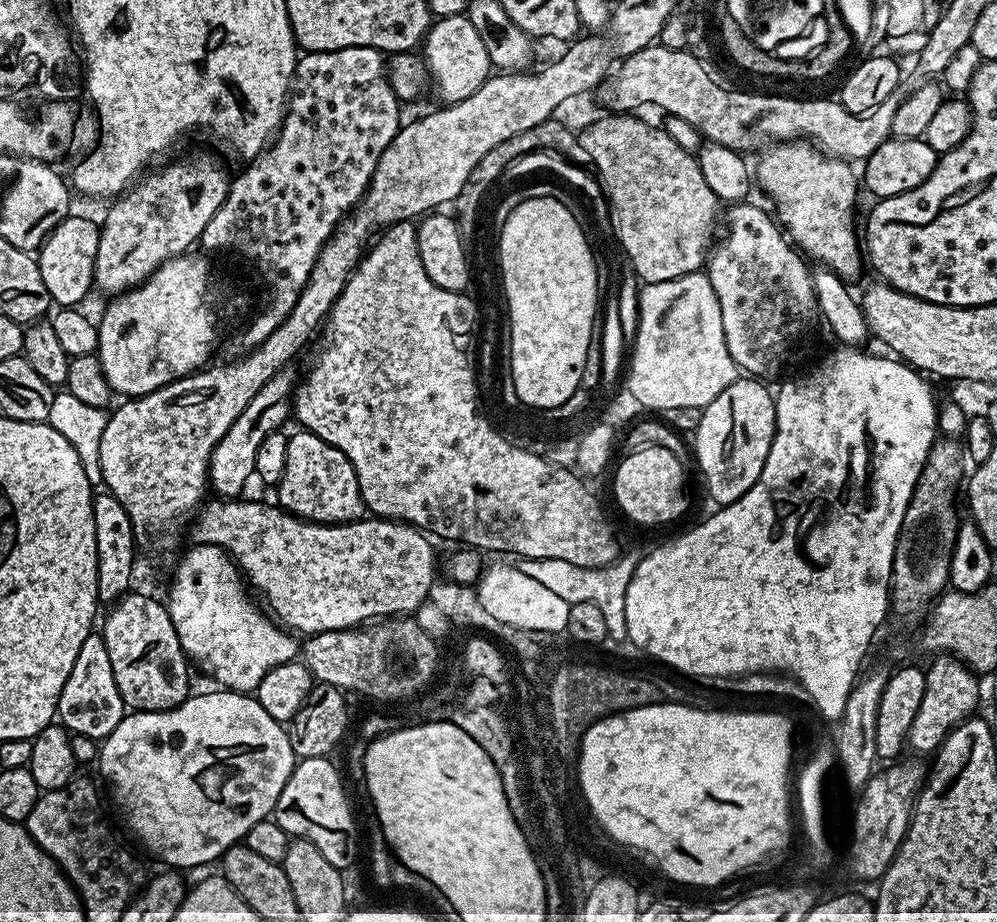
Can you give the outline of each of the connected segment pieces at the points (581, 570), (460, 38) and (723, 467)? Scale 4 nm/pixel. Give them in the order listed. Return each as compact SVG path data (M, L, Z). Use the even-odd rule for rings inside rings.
M632 550L628 554L627 552L623 553L615 563L602 568L580 567L562 559L522 558L517 561L516 567L522 573L528 574L528 576L566 600L568 604L594 602L595 605L599 606L602 614L605 615L608 640L611 643L625 643L628 637L628 627L625 624L626 590L629 588L629 582L631 582L632 576L643 557L642 552Z
M464 14L439 17L424 37L423 48L422 59L431 83L436 83L436 92L445 105L457 104L473 96L487 82L494 68L481 35Z
M737 378L714 402L710 402L699 413L700 421L696 424L696 460L700 463L700 472L704 475L704 484L712 495L716 506L733 504L762 474L762 466L766 466L766 458L770 454L770 446L776 433L776 401L773 393L768 392L767 383L756 378Z

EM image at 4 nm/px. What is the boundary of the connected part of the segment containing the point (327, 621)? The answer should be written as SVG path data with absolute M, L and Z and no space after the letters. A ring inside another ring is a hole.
M212 498L212 501L209 499L207 503L199 509L195 519L191 521L191 524L193 523L193 541L195 541L196 544L213 544L214 546L224 549L224 551L232 557L236 567L239 568L241 573L246 577L247 583L251 585L253 589L256 587L257 590L268 599L269 609L267 608L267 611L271 613L289 633L301 634L300 632L304 632L303 635L305 637L310 637L319 632L337 632L343 628L359 628L367 625L369 622L375 621L377 618L403 617L405 614L415 613L419 605L429 599L430 594L428 594L428 591L432 588L432 575L436 572L436 552L432 549L431 542L433 543L433 541L429 539L421 529L410 524L405 524L399 520L381 520L379 518L349 520L347 524L318 524L312 520L300 519L284 511L279 506L273 506L273 508L271 508L268 504L259 504L256 500L244 499L245 498Z

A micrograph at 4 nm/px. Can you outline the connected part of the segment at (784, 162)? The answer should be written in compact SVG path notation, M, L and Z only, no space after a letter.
M801 139L791 142L781 142L775 146L769 147L767 150L761 151L760 156L760 169L756 172L755 183L760 183L760 188L769 196L770 199L776 200L776 212L779 223L786 229L787 235L790 237L791 243L795 245L797 249L805 257L811 258L813 256L817 261L817 265L829 268L831 272L835 272L837 276L843 278L845 281L852 282L852 279L860 272L860 254L862 258L862 244L856 241L856 184L858 188L858 176L852 173L853 165L847 160L839 160L833 156L826 156L815 144L811 142L805 142Z

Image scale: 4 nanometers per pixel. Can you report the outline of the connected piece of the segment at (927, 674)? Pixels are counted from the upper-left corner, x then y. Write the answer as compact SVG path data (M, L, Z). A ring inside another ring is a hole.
M940 654L936 660L924 672L924 689L922 690L922 706L918 706L918 714L914 714L914 722L910 724L908 739L906 741L909 749L913 748L916 752L935 753L943 740L956 729L957 724L969 719L976 708L976 703L980 700L980 684L977 673L970 671L961 660L955 660L953 656Z

